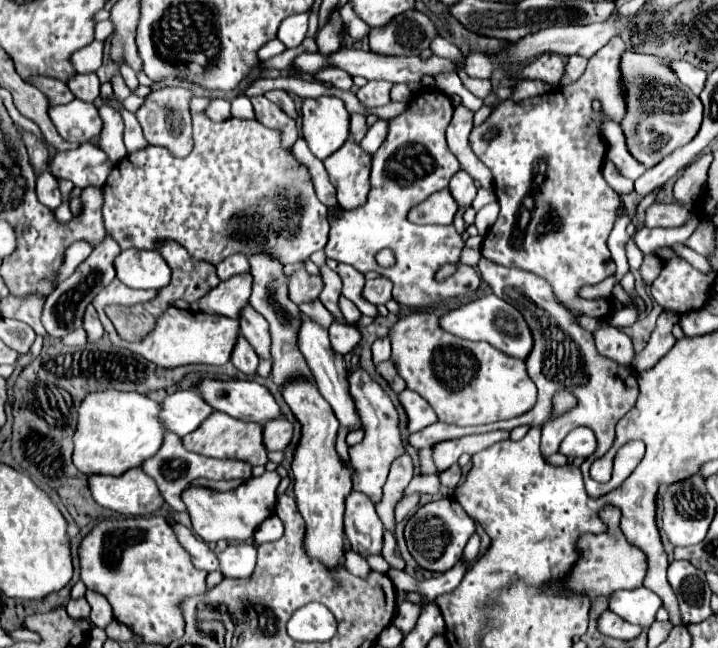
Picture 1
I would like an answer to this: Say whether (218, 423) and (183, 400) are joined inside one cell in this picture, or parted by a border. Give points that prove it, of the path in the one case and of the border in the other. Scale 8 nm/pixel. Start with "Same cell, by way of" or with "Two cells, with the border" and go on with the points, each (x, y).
Two cells, with the border (182, 438), (188, 435), (188, 433), (199, 429), (200, 425), (215, 410)

